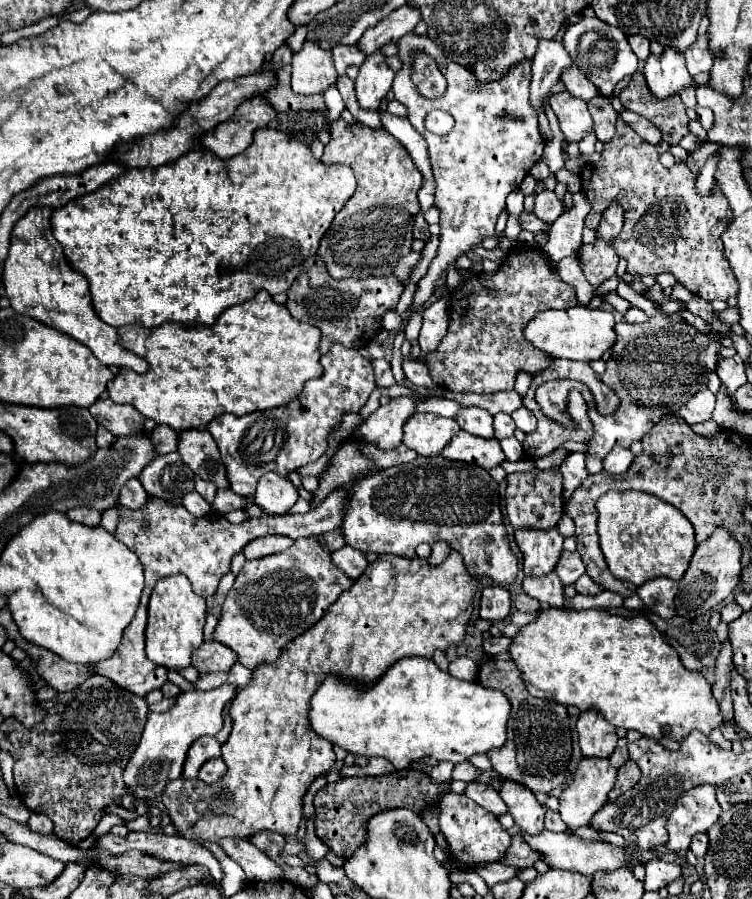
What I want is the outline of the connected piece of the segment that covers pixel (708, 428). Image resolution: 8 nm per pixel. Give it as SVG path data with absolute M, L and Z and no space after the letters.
M712 419L690 427L695 433L703 435L705 437L713 437L713 435L716 435L719 433L719 431L722 430L722 428L719 427L719 425L717 425L717 423L715 423Z

